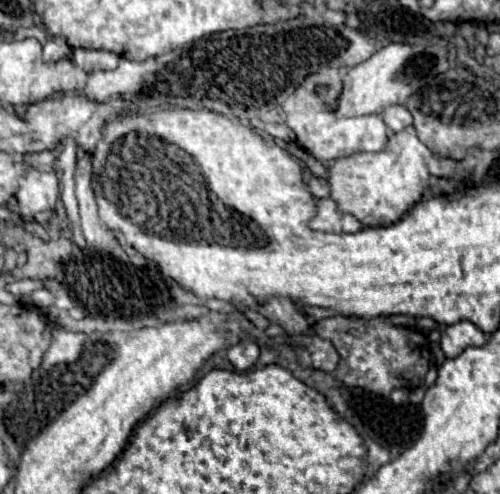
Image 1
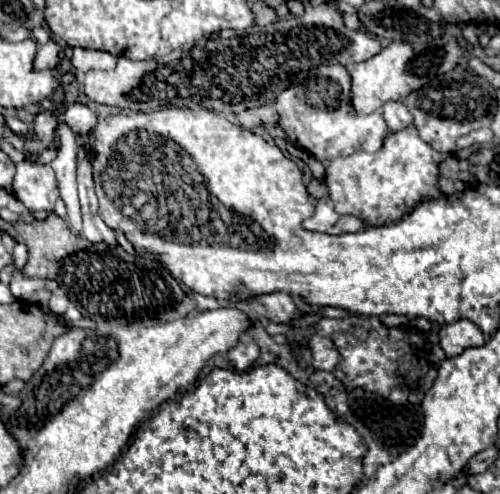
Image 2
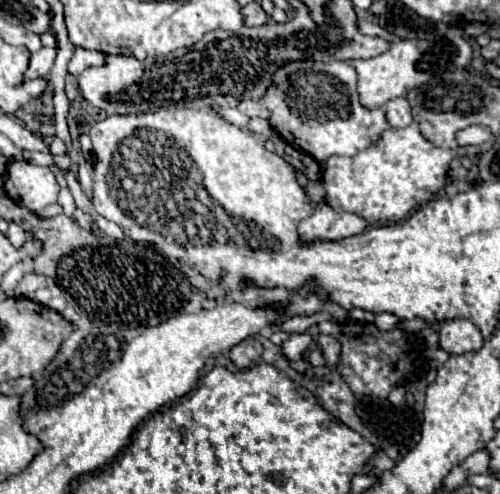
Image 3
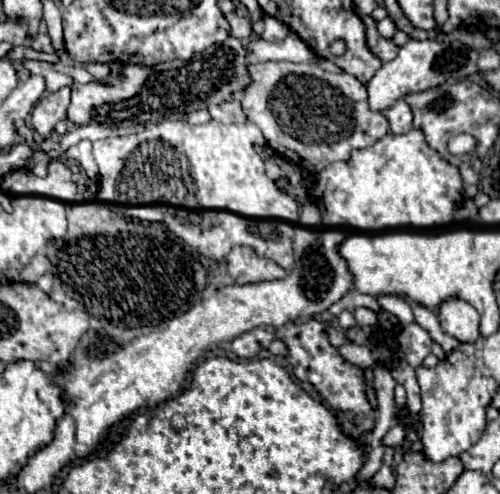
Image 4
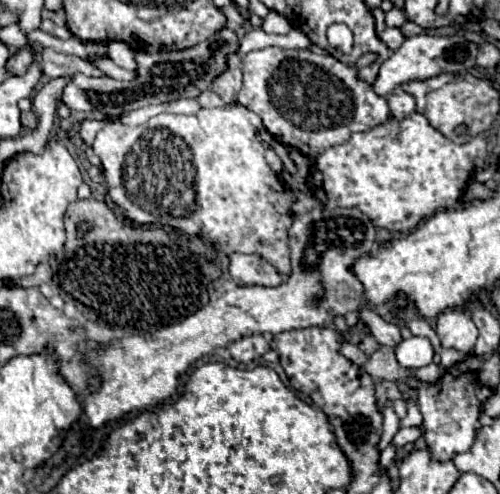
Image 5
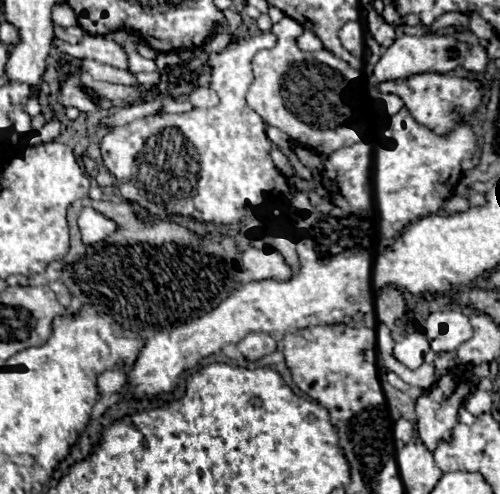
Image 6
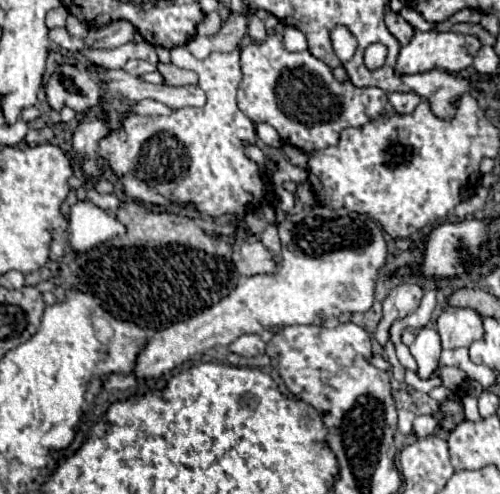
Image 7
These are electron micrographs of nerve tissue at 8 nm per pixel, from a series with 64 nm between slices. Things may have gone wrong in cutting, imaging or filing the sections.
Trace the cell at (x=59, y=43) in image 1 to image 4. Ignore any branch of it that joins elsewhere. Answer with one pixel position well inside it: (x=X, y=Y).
(x=0, y=134)

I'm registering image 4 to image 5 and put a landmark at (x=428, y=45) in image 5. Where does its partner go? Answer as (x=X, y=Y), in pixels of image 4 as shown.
(x=427, y=51)

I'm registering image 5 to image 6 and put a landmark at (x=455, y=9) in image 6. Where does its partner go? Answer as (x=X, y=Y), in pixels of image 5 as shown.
(x=466, y=9)

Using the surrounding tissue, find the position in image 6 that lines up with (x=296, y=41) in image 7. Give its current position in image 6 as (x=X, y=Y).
(x=307, y=41)

